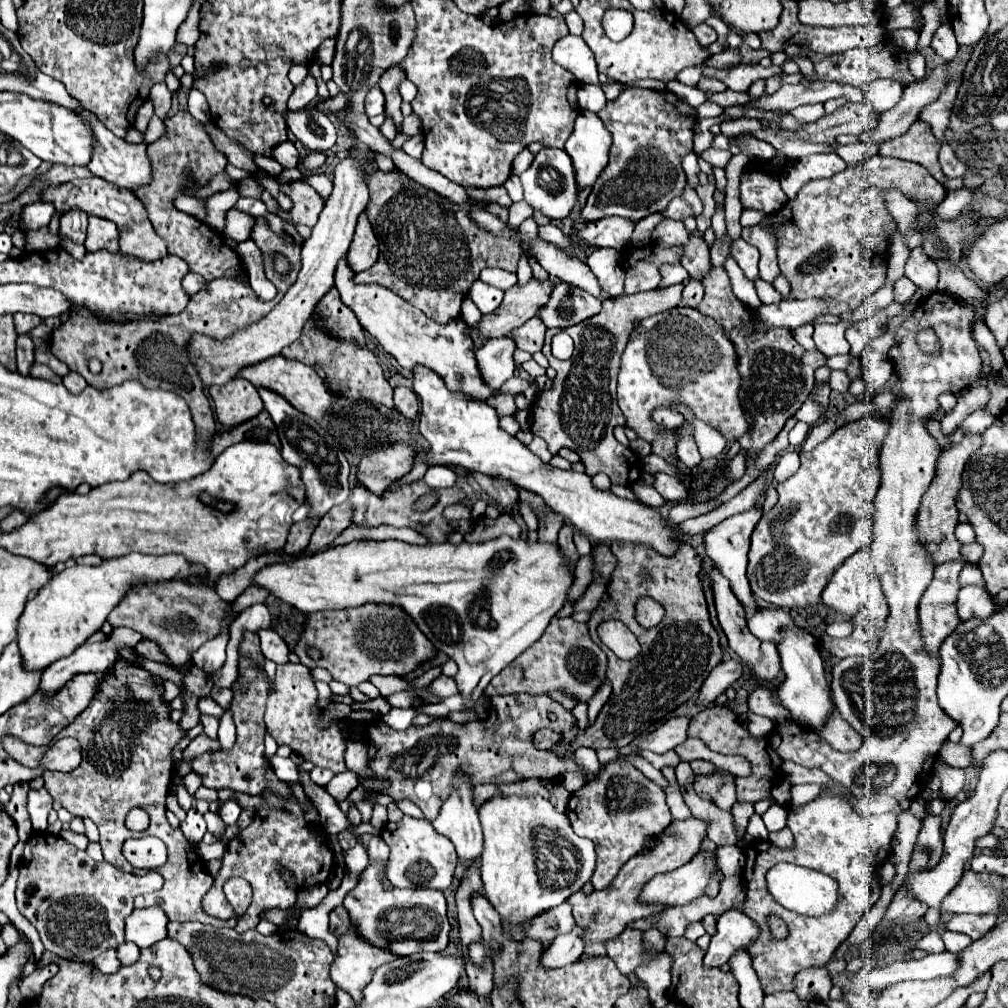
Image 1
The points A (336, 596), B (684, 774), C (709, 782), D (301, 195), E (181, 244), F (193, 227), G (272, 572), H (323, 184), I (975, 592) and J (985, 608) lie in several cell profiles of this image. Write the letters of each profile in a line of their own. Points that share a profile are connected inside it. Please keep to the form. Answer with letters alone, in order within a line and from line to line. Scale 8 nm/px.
A G
B
C
D
E F
H
I J

